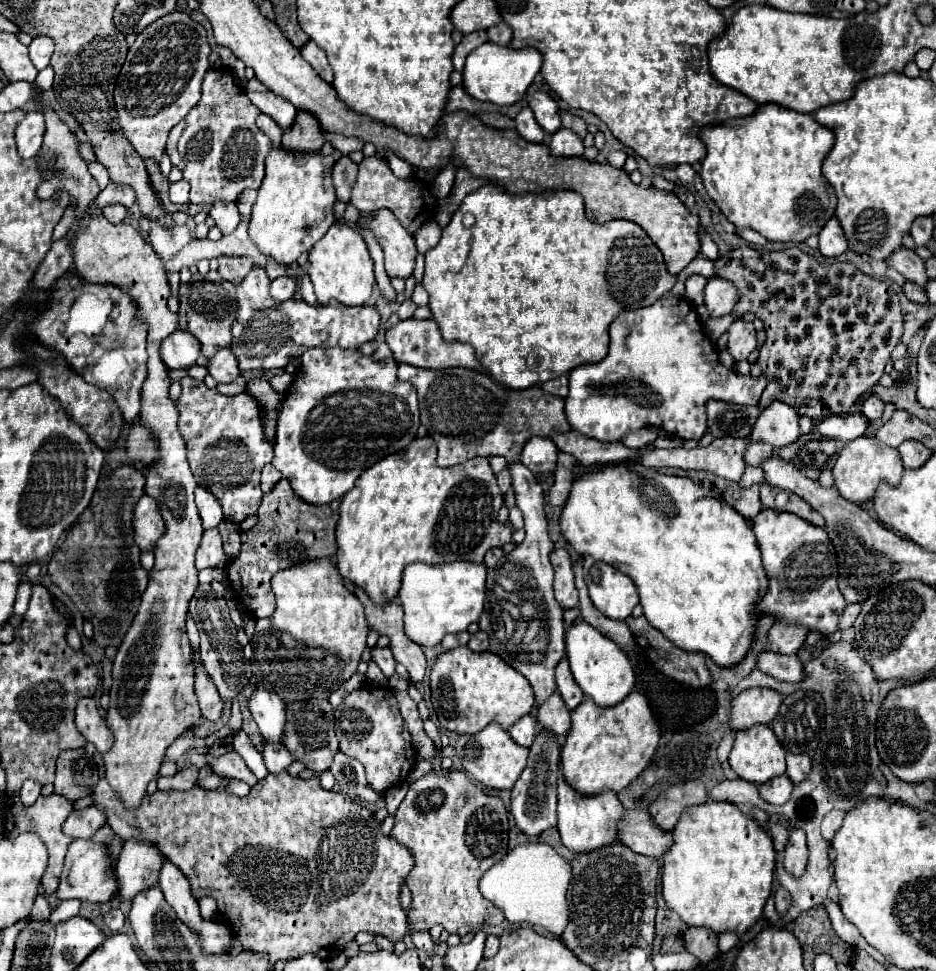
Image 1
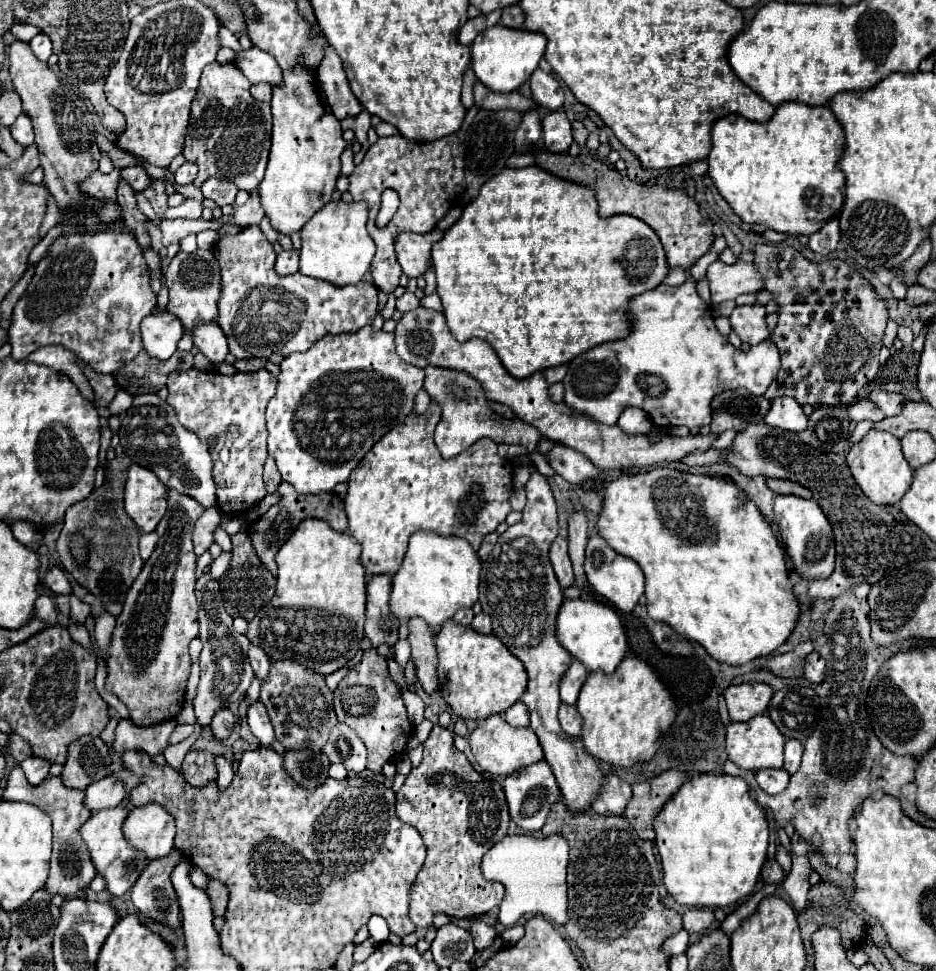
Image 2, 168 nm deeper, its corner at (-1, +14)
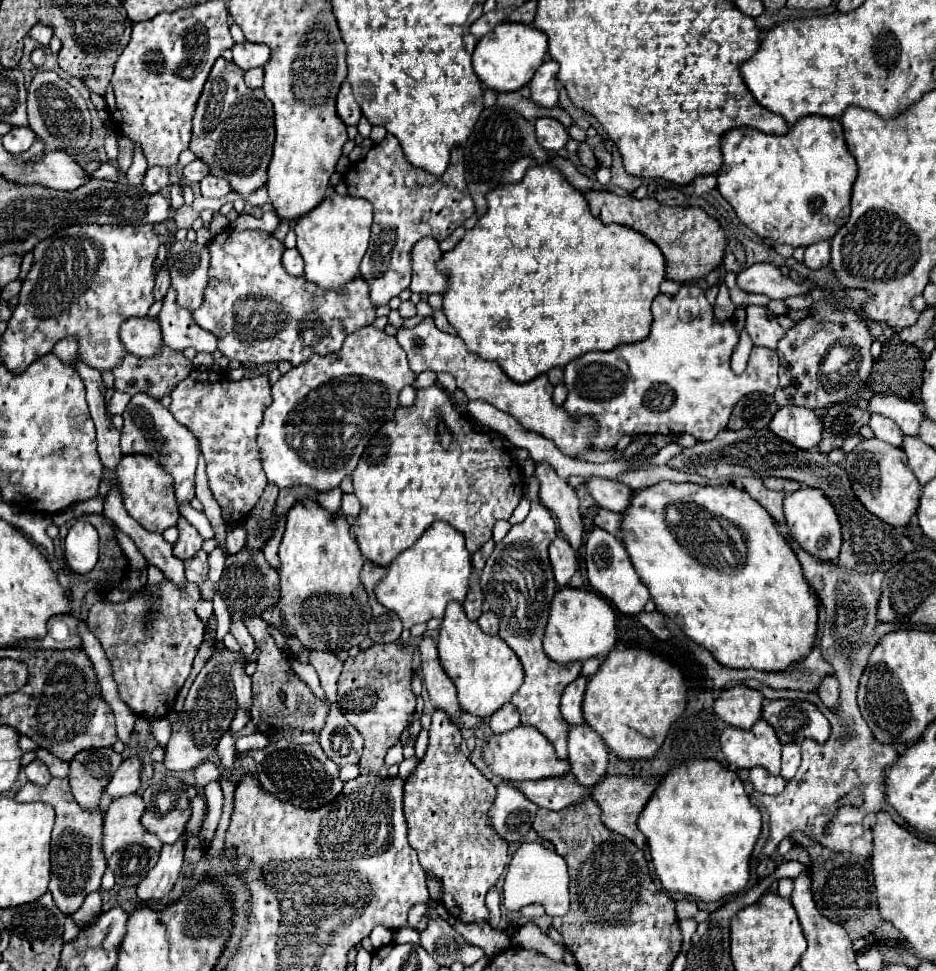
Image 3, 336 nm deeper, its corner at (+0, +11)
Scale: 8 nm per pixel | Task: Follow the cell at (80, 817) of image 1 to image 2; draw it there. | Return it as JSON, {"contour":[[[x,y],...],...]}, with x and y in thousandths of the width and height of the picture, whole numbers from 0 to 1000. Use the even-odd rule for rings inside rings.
{"contour":[[[116,797],[110,803],[99,805],[91,814],[91,828],[99,836],[110,834],[110,832],[119,832],[119,830],[127,830],[134,822],[136,822],[134,807],[123,797]]]}

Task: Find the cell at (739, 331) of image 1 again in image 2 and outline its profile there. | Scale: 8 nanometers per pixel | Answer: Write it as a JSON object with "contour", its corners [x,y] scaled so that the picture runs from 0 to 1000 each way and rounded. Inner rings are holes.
{"contour":[[[802,313],[802,315],[787,315],[779,330],[781,330],[781,336],[783,340],[790,344],[790,348],[796,352],[796,354],[811,354],[819,348],[824,348],[824,342],[819,338],[819,332],[817,332],[817,315],[813,313]]]}

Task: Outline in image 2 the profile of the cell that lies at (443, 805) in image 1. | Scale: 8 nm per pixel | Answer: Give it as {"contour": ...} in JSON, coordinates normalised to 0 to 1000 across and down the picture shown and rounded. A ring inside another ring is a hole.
{"contour":[[[463,748],[458,760],[454,762],[452,783],[439,793],[433,807],[424,816],[424,840],[443,851],[456,871],[456,884],[439,912],[439,947],[448,956],[458,956],[463,952],[465,939],[475,939],[484,945],[507,945],[520,941],[535,931],[540,915],[529,908],[520,908],[514,900],[514,886],[522,873],[527,873],[542,859],[544,834],[540,818],[533,805],[516,801],[499,783],[495,774],[484,768],[484,754],[473,748]]]}

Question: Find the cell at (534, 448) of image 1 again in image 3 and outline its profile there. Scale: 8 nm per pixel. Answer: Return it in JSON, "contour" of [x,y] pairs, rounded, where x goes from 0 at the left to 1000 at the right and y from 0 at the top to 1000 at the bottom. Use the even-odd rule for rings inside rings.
{"contour":[[[626,491],[626,504],[637,514],[637,518],[645,524],[665,528],[673,520],[675,504],[662,495],[645,493],[645,491]]]}

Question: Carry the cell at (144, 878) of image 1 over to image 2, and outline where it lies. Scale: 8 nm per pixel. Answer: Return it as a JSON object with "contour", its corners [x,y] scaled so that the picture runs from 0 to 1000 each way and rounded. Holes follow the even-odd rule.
{"contour":[[[168,826],[142,832],[131,855],[136,865],[153,875],[159,886],[174,884],[185,875],[187,842]]]}

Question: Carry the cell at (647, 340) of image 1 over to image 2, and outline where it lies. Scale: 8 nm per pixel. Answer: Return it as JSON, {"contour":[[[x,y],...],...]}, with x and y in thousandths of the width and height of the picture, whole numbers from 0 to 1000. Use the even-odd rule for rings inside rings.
{"contour":[[[734,286],[732,292],[719,297],[713,292],[704,292],[700,299],[693,299],[672,311],[672,323],[676,332],[676,342],[657,352],[642,354],[631,358],[629,363],[612,369],[608,373],[604,395],[604,416],[612,422],[619,422],[638,435],[649,439],[657,439],[663,424],[672,418],[681,418],[691,424],[700,439],[734,439],[747,441],[760,437],[760,412],[772,402],[798,400],[804,406],[817,406],[822,395],[828,391],[832,383],[832,360],[819,350],[802,358],[802,363],[792,363],[781,356],[777,346],[768,344],[762,332],[760,315],[753,313],[745,303],[745,288]]]}

